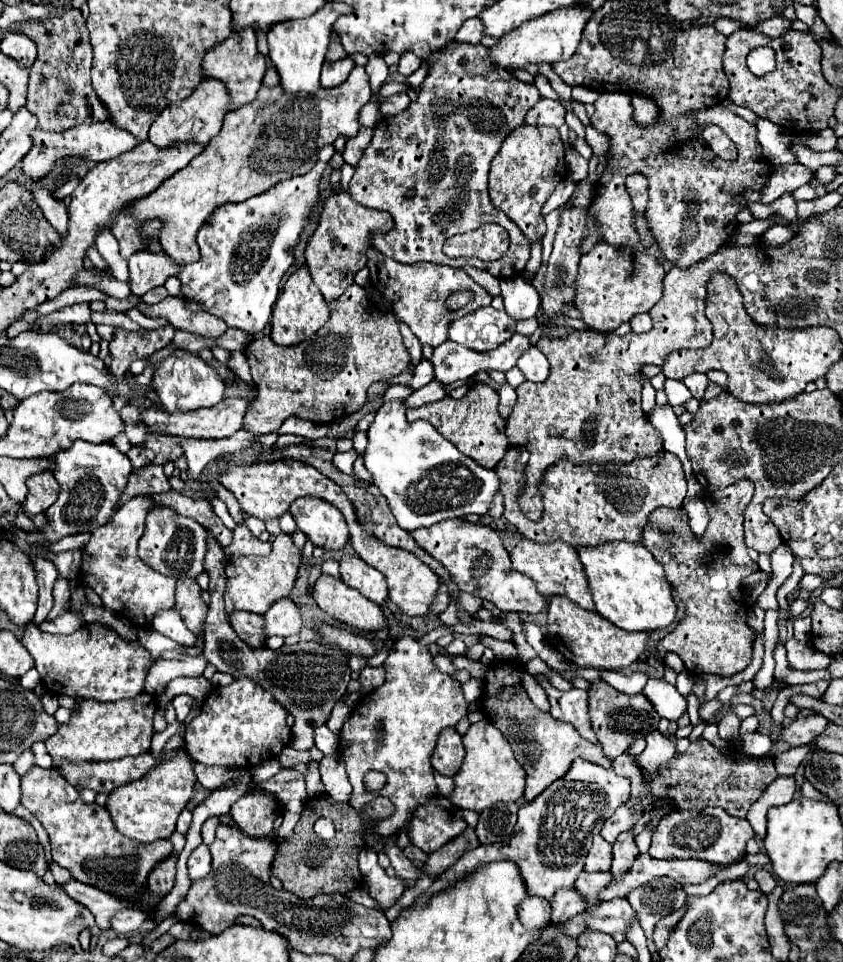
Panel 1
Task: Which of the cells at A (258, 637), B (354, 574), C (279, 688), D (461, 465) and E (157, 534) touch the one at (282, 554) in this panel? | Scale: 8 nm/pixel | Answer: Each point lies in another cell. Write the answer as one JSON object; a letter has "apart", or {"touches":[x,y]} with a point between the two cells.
{"A":{"touches":[245,610]},"B":"apart","C":{"touches":[224,588]},"D":"apart","E":"apart"}

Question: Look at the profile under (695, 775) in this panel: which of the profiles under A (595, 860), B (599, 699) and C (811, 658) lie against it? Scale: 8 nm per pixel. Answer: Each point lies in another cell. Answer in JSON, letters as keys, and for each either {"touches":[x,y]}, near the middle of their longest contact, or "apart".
{"A":{"touches":[604,839]},"B":{"touches":[618,756]},"C":"apart"}

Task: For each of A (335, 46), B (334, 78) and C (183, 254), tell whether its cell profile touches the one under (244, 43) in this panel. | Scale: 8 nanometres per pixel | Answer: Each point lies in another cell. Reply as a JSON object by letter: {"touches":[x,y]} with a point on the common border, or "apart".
{"A":"apart","B":"apart","C":{"touches":[247,102]}}

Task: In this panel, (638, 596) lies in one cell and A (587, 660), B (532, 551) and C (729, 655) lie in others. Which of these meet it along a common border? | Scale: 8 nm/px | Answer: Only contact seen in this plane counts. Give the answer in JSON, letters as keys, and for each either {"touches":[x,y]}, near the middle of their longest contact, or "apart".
{"A":{"touches":[619,626]},"B":{"touches":[587,579]},"C":{"touches":[658,562]}}

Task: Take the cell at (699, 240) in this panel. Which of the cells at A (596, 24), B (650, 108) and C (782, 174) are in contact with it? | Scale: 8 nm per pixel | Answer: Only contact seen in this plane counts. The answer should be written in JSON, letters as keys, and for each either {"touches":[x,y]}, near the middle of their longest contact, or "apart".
{"A":{"touches":[689,112]},"B":{"touches":[638,120]},"C":{"touches":[768,179]}}

